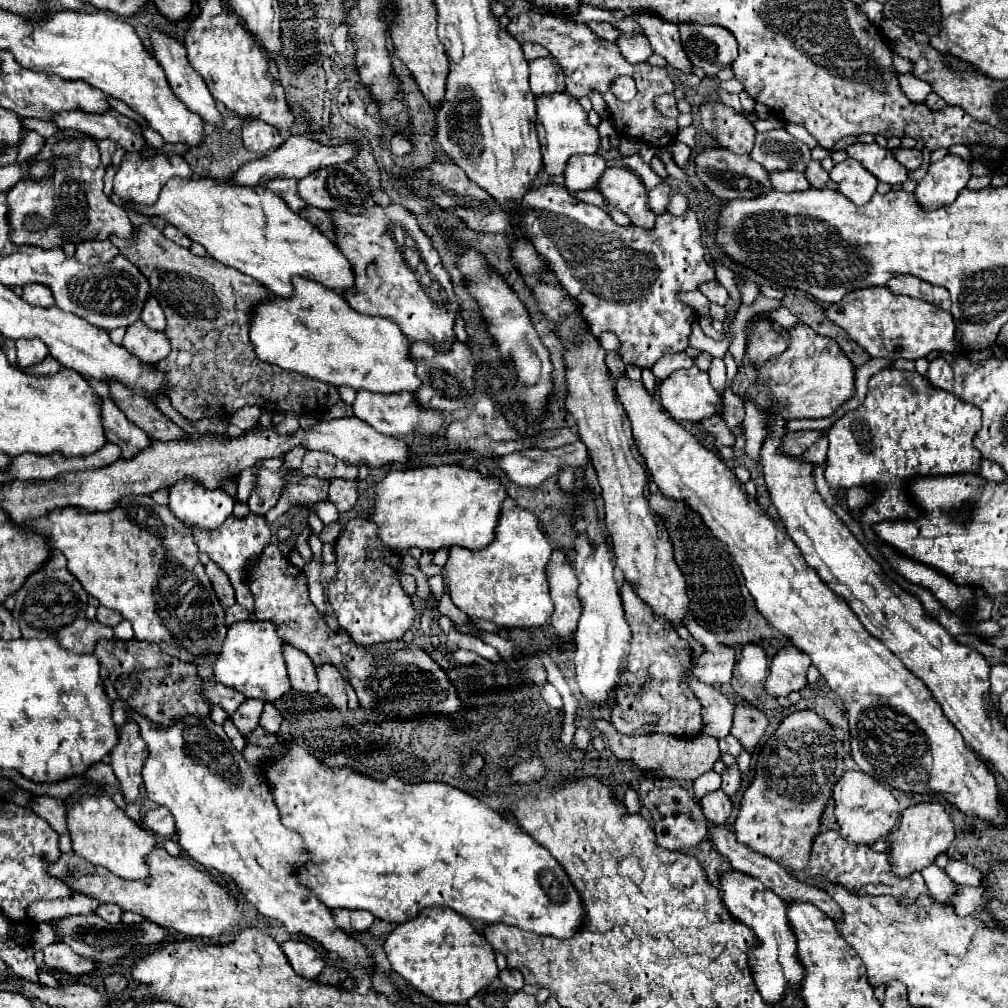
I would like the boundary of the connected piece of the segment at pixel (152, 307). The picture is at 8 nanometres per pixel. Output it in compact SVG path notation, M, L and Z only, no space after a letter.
M151 296L143 308L143 314L141 314L141 320L151 328L151 330L159 330L163 332L165 330L165 314L159 306L159 302Z

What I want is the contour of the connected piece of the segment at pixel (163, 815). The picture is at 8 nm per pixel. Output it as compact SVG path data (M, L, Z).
M155 808L155 810L145 812L145 816L137 824L141 828L151 830L157 836L169 838L169 836L175 834L175 822L173 822L173 816L171 816L171 812L167 808Z

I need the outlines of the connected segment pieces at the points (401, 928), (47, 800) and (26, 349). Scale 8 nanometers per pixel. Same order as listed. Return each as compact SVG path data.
M427 908L399 924L387 936L383 950L391 968L413 990L439 1004L465 1004L499 974L491 944L487 944L467 918L447 908Z
M33 796L27 806L35 810L35 814L39 814L39 818L43 818L57 834L67 834L67 828L65 828L67 812L65 812L63 800L55 800L51 796Z
M31 338L31 340L17 340L17 360L19 366L33 366L39 364L47 354L47 346L43 346L43 342L39 342L39 338Z

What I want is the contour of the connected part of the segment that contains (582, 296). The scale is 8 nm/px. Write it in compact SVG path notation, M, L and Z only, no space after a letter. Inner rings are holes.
M561 184L531 190L521 206L521 234L535 244L563 288L583 304L589 330L595 336L605 330L617 334L625 364L651 368L663 354L689 346L695 310L679 302L677 294L715 280L715 270L703 258L701 226L693 210L681 216L661 214L653 230L621 228L605 210L575 200Z

